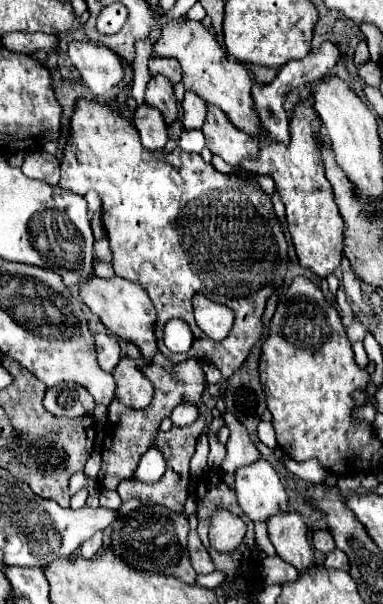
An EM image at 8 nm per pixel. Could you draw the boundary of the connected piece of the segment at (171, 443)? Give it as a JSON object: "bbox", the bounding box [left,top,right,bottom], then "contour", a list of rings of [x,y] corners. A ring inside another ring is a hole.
{"bbox":[117,418,208,512],"contour":[[[204,418],[196,420],[194,424],[190,426],[172,426],[168,432],[162,432],[158,430],[156,432],[156,438],[154,438],[154,448],[158,448],[166,460],[166,472],[164,476],[154,482],[154,484],[144,484],[137,480],[124,480],[117,487],[117,492],[122,498],[122,502],[130,500],[130,498],[140,498],[142,504],[162,504],[174,512],[182,512],[184,508],[184,502],[188,498],[188,462],[196,450],[196,442],[198,442],[198,436],[208,428],[208,422]]]}

